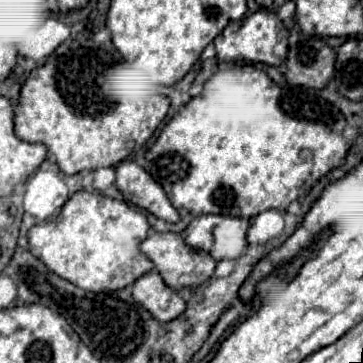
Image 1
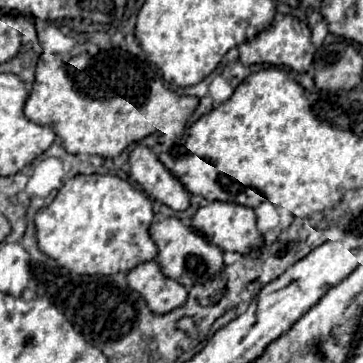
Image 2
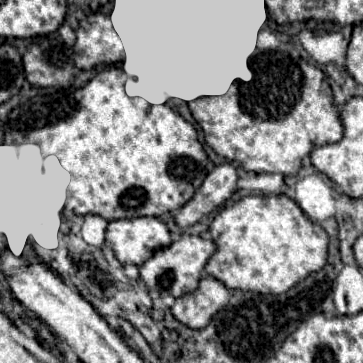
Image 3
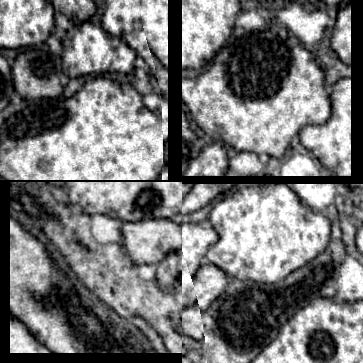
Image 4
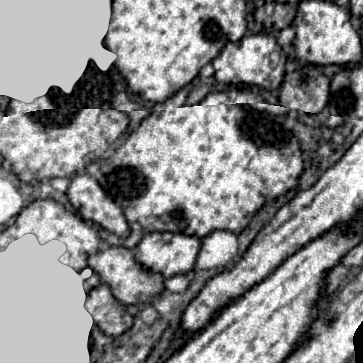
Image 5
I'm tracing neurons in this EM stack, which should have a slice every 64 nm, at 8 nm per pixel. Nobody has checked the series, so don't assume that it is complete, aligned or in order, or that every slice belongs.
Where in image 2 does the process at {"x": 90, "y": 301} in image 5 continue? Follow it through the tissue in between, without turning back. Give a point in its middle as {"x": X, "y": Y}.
{"x": 161, "y": 294}

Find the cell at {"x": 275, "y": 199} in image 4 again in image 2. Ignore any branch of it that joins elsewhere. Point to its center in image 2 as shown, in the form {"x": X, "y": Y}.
{"x": 96, "y": 225}

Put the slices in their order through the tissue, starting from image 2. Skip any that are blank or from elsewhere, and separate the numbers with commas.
2, 3, 4, 1, 5

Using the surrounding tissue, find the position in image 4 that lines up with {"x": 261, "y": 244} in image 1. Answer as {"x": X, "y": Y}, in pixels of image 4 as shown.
{"x": 112, "y": 247}

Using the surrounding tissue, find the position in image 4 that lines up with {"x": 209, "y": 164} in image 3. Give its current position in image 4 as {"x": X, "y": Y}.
{"x": 195, "y": 146}

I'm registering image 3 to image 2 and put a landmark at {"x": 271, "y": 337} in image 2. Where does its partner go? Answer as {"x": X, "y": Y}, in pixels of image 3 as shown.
{"x": 84, "y": 351}

